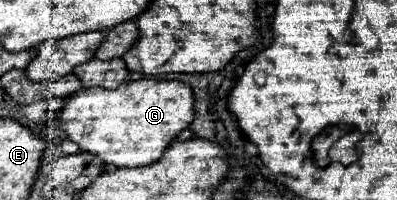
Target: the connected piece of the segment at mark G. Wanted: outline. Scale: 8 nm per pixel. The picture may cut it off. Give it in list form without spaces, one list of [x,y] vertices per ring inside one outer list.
[[[129,80],[119,84],[115,90],[105,88],[81,88],[75,94],[63,98],[65,106],[57,112],[59,130],[73,140],[81,152],[89,152],[101,158],[107,166],[135,168],[159,160],[171,140],[193,122],[193,92],[187,84],[177,80]]]

